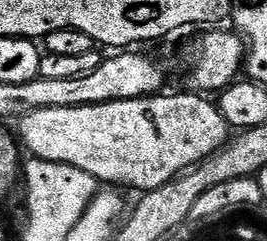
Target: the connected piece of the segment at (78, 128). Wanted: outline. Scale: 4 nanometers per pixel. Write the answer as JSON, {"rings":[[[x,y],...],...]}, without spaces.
{"rings":[[[186,92],[171,93],[168,97],[156,95],[110,101],[104,105],[86,105],[72,109],[57,107],[33,111],[28,117],[18,122],[17,136],[22,148],[26,152],[28,149],[32,158],[72,165],[93,175],[96,181],[111,187],[128,185],[131,189],[139,189],[138,191],[156,189],[174,181],[179,174],[186,173],[191,166],[213,155],[229,140],[229,126],[225,123],[218,104],[198,92]]]}

